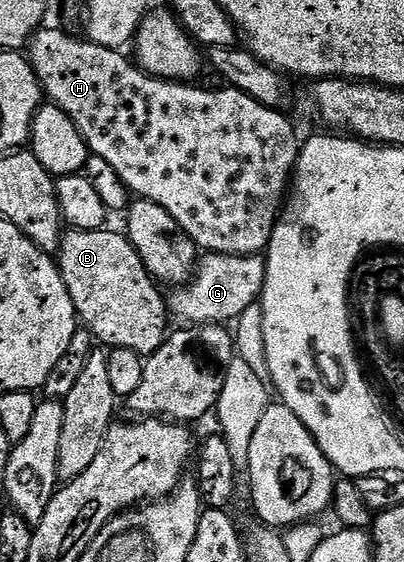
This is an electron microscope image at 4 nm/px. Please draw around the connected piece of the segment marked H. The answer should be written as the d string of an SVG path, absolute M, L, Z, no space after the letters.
M44 26L35 33L29 45L29 59L31 67L35 69L46 99L56 104L69 118L73 118L75 125L81 130L85 142L91 148L96 157L100 156L129 187L136 193L136 197L157 202L157 206L165 206L177 222L181 222L181 228L185 230L198 247L205 252L218 255L256 255L262 253L272 238L275 223L285 208L285 201L289 196L289 185L293 180L295 164L299 160L301 140L295 137L295 128L282 115L282 111L265 106L254 100L249 94L239 92L230 86L219 86L216 92L210 92L207 88L194 88L191 82L176 82L173 80L161 80L158 76L151 76L139 67L138 63L126 60L122 51L114 48L106 48L100 44L91 43L90 39L78 40L59 28Z

